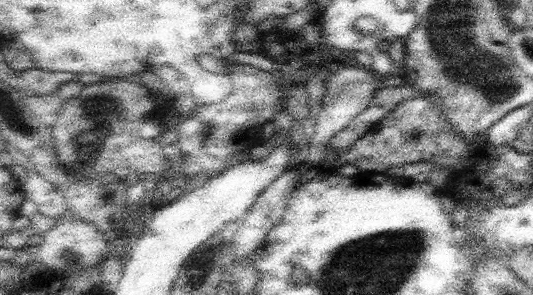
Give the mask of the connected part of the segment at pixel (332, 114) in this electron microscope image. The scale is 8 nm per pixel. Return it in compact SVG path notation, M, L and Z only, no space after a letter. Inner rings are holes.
M343 67L339 73L335 75L326 83L327 91L324 93L322 99L323 105L321 112L319 112L316 125L316 134L309 143L309 163L317 165L322 163L328 153L328 145L331 138L334 138L337 133L343 131L349 126L351 121L365 109L373 95L378 89L379 81L373 74L369 72L369 68L365 67Z

